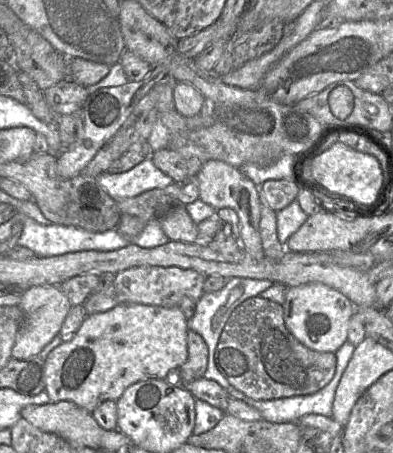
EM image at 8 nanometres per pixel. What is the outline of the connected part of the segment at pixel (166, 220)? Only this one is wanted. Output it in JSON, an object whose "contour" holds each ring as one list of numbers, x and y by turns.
{"contour":[[176,205,159,217,159,222,170,240,185,243,199,242,197,224,194,223,185,206]]}

